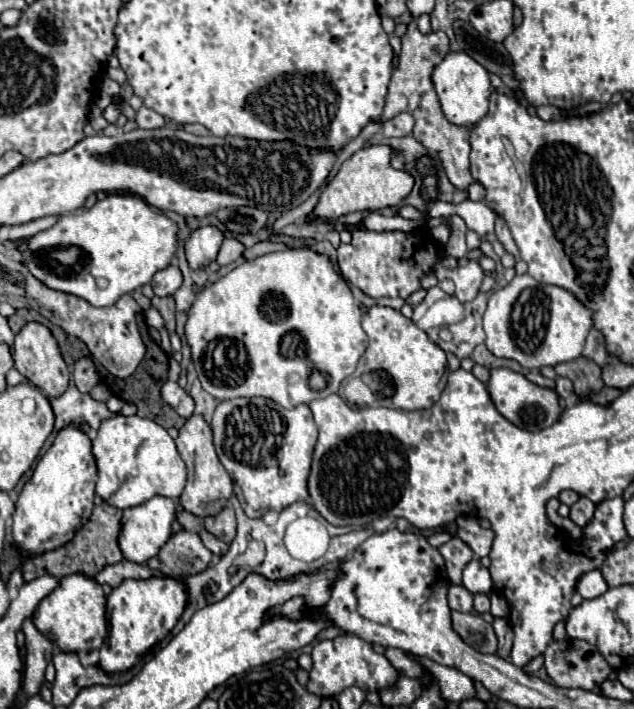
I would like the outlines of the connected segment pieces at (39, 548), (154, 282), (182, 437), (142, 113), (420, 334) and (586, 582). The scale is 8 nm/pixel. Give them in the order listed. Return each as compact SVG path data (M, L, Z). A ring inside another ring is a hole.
M63 428L63 432L57 434L53 446L39 458L31 478L25 482L19 500L15 504L13 542L17 544L19 552L25 556L33 556L61 548L65 542L69 542L91 516L95 482L97 482L97 468L95 468L95 456L91 452L91 438L81 428Z
M167 266L159 270L149 284L157 296L171 296L181 286L181 282L183 282L181 270L177 266Z
M193 414L179 428L179 436L177 436L175 444L177 444L177 450L179 450L183 462L187 464L187 470L189 470L187 486L185 486L183 496L181 496L181 504L183 506L205 506L207 514L217 514L233 494L233 480L215 454L211 426L205 422L205 418L201 414Z
M145 106L139 108L139 112L137 112L137 116L135 116L135 122L137 122L139 128L147 128L147 130L151 130L151 128L161 128L161 126L165 124L165 120L163 120L161 114L157 114L155 110L149 110L149 108L145 108Z
M371 306L363 316L363 330L369 336L369 346L367 346L363 358L359 360L355 376L379 372L379 378L383 380L383 382L379 382L379 406L399 408L399 410L427 410L427 408L431 408L441 396L439 382L441 382L443 374L447 372L445 352L435 342L431 342L429 336L425 334L425 330L417 328L413 320L405 318L399 310L393 310L387 306Z
M599 570L587 572L587 574L579 580L579 584L577 584L577 592L579 592L583 598L587 598L587 600L605 594L607 588L609 588L609 586L607 586L607 582L603 580L603 576L601 576Z

